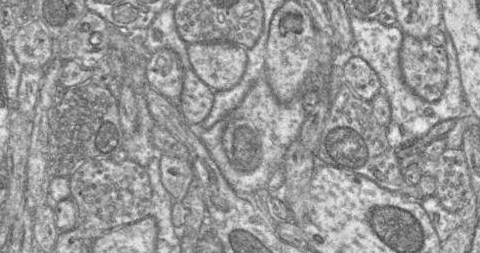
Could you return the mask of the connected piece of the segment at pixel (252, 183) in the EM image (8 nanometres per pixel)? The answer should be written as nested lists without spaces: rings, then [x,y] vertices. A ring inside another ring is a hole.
[[[262,71],[252,88],[246,94],[242,103],[236,109],[230,112],[226,118],[218,121],[212,128],[199,133],[199,137],[210,153],[210,156],[213,158],[223,177],[237,195],[240,193],[252,194],[258,189],[267,187],[267,190],[272,197],[284,201],[283,163],[285,154],[291,143],[299,138],[301,127],[307,117],[303,108],[302,99],[306,92],[312,90],[313,78],[310,72],[300,87],[297,95],[290,102],[281,104],[271,90],[265,71]],[[239,118],[252,121],[259,131],[261,139],[261,158],[259,165],[253,171],[248,173],[240,172],[233,168],[222,144],[222,136],[228,120]]]

